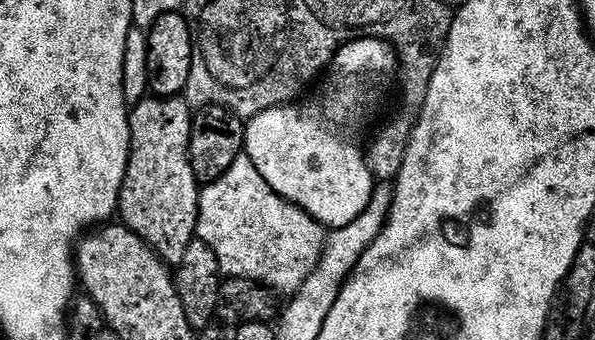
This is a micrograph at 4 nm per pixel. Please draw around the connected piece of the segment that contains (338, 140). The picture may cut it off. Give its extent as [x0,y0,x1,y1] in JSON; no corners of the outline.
[244,36,398,230]

